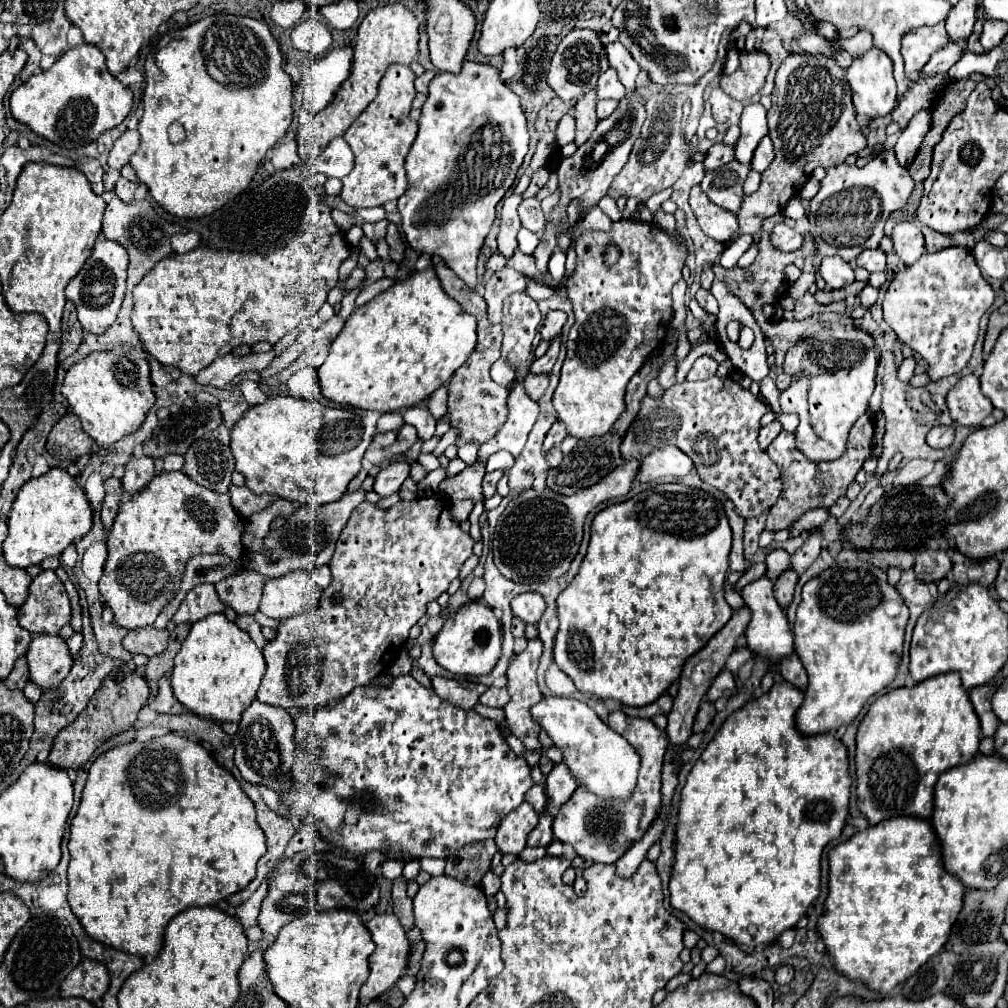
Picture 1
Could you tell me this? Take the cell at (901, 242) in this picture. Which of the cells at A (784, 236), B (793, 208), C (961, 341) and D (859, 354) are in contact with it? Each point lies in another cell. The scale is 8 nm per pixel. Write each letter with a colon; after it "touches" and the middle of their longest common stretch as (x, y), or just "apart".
A: apart
B: apart
C: touches (916, 260)
D: apart

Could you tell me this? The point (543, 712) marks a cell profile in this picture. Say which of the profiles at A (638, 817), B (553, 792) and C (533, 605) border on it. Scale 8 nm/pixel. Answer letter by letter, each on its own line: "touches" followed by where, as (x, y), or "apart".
A: touches (637, 773)
B: touches (571, 772)
C: apart

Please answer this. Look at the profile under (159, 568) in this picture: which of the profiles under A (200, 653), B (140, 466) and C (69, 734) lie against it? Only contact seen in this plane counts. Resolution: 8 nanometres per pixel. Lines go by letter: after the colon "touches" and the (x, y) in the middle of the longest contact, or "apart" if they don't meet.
A: apart
B: touches (141, 489)
C: apart

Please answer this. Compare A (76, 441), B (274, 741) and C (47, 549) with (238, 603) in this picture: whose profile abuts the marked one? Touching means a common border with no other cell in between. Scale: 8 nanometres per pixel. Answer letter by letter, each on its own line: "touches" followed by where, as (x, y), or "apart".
A: apart
B: apart
C: apart

